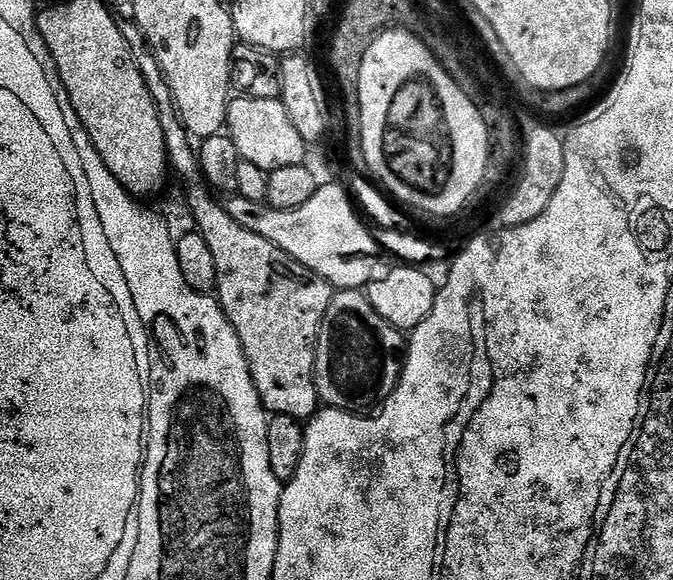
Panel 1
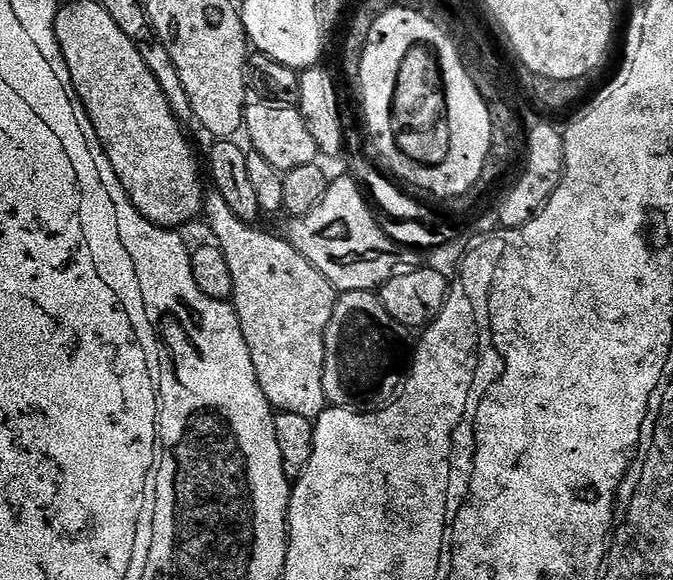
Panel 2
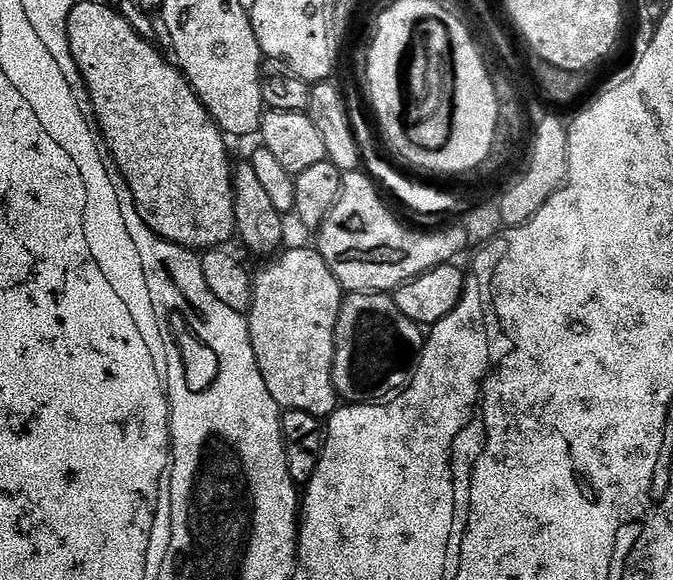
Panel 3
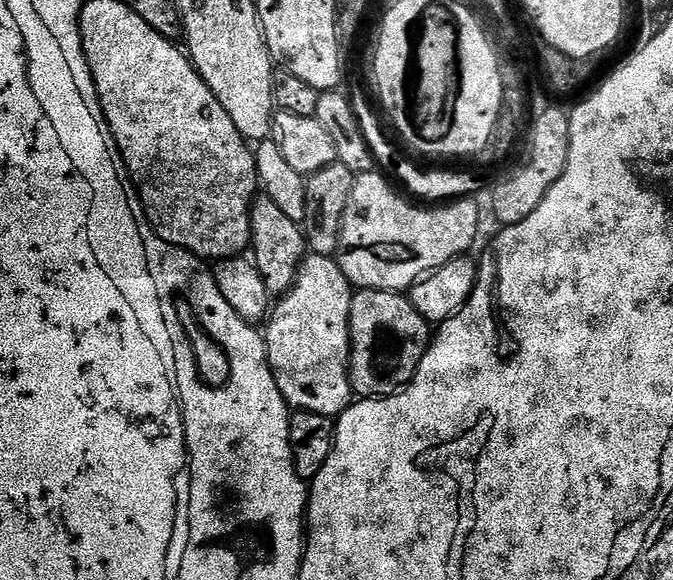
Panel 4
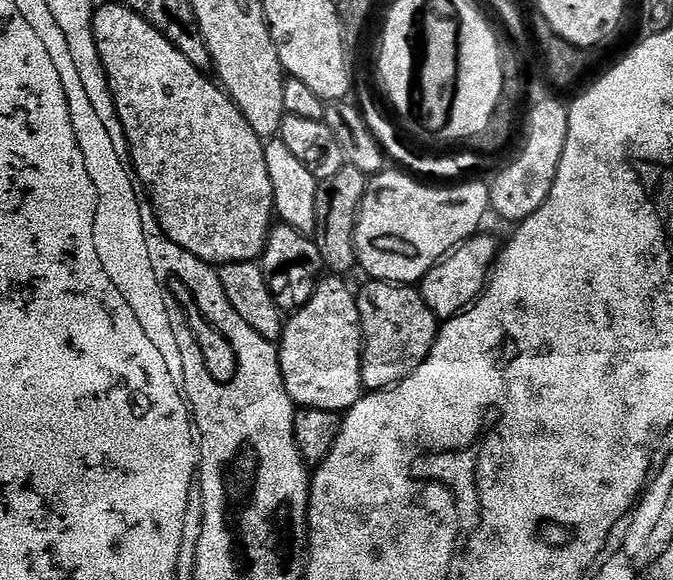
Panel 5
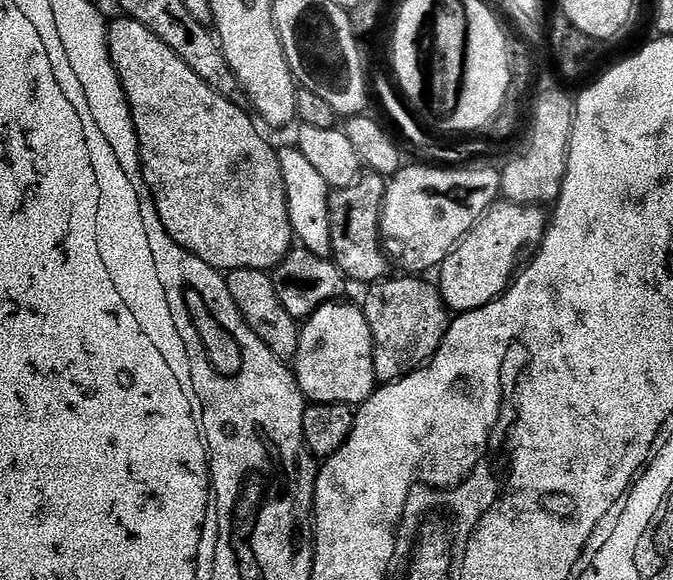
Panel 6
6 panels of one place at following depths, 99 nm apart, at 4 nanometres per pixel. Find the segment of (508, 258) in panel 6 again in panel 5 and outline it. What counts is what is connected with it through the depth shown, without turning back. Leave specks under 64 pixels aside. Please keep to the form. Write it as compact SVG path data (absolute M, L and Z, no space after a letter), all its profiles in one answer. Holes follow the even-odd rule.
M477 234L461 244L455 252L444 257L431 272L428 272L418 287L426 306L436 315L437 321L451 320L459 316L465 308L476 303L484 285L490 279L490 269L495 265L498 255L498 243L492 236Z

